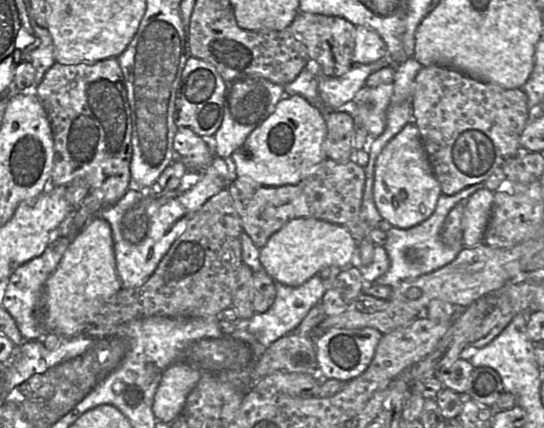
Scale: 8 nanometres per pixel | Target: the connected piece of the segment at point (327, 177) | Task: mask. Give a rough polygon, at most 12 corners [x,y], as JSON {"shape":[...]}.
{"shape":[[326,159],[294,185],[227,189],[260,249],[288,221],[384,246],[361,211],[364,167]]}

